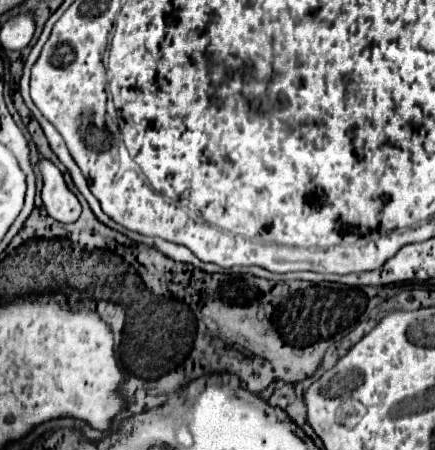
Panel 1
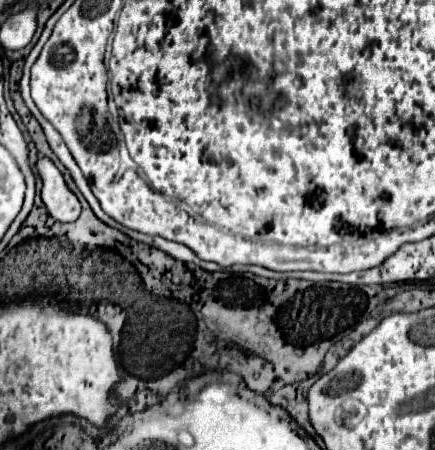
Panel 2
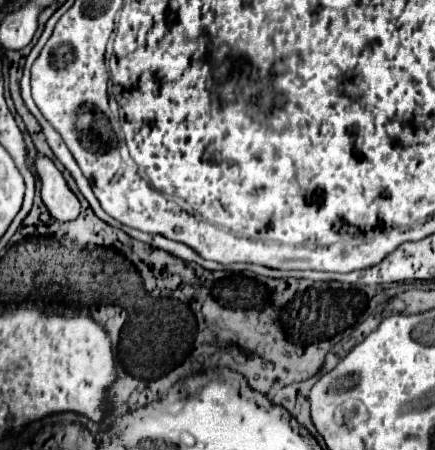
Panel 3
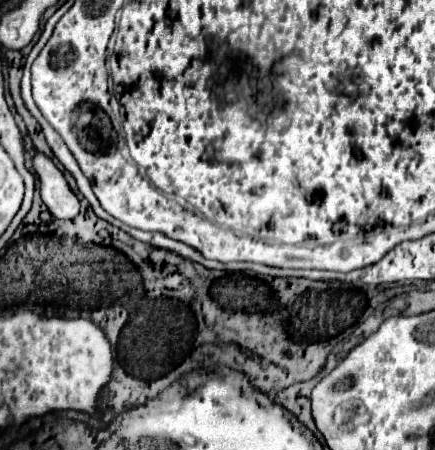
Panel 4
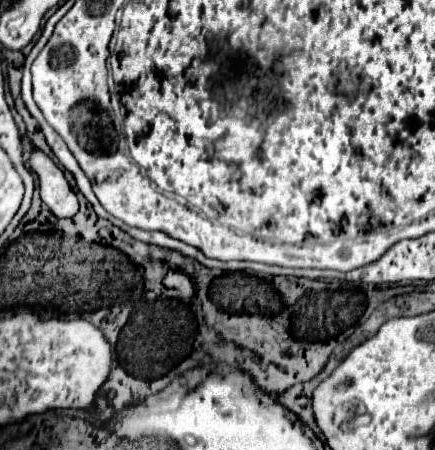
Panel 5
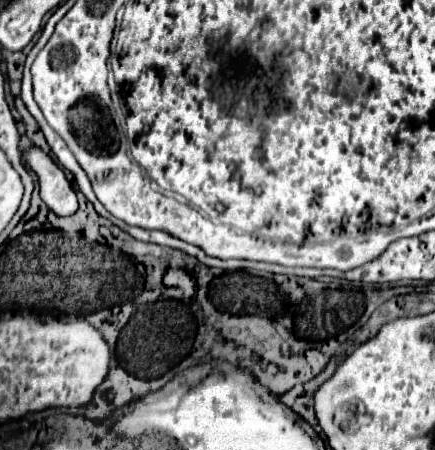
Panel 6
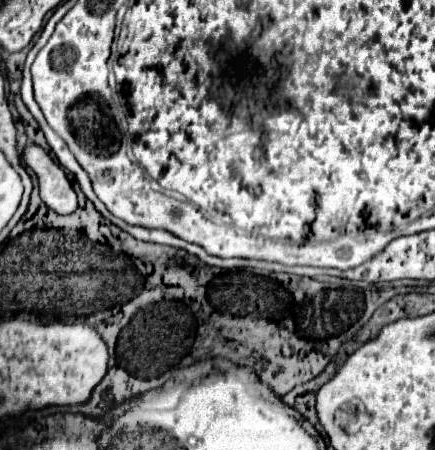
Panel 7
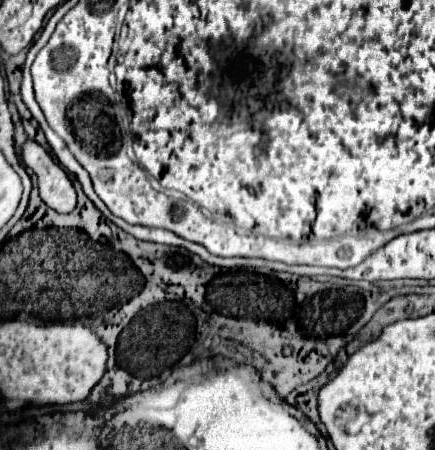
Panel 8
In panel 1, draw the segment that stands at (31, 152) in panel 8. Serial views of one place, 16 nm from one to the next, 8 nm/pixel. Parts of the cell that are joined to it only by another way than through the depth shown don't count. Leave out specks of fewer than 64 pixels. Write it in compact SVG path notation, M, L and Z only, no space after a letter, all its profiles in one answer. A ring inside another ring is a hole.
M40 158L38 166L42 172L42 180L44 180L42 202L48 210L48 214L62 224L78 220L82 208L80 208L78 198L68 190L66 182L62 178L62 172L46 158Z

